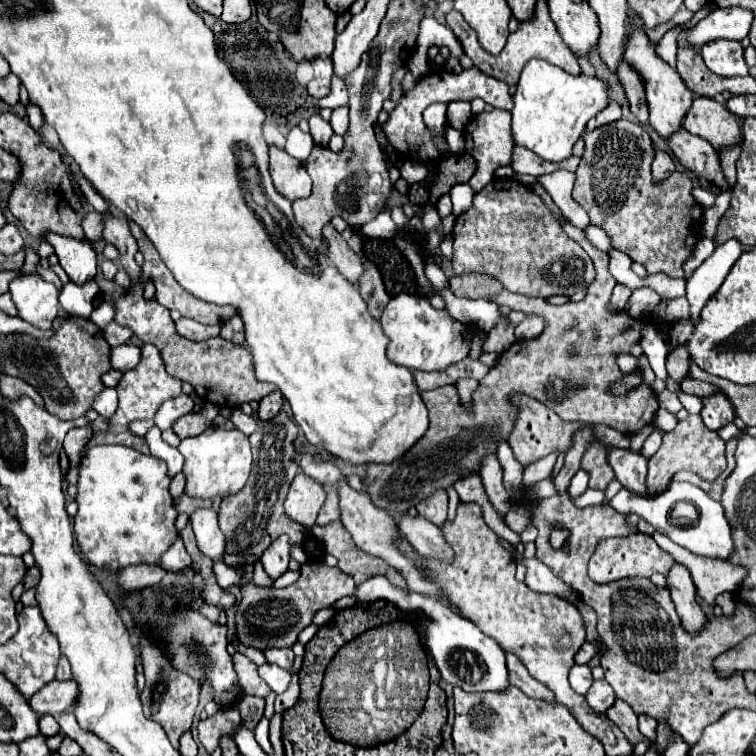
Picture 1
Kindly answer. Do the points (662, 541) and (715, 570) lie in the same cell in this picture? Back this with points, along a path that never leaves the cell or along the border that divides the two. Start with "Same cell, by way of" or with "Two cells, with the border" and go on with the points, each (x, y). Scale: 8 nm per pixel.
Same cell, by way of (689, 560)

